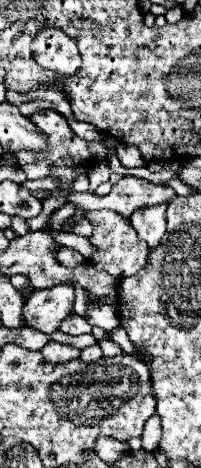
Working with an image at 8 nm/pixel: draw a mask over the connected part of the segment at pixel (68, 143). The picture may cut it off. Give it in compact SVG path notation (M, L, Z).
M41 110L41 112L35 112L31 122L37 126L39 132L47 134L49 136L49 150L45 152L17 152L17 162L19 166L25 170L27 178L29 180L35 180L35 178L43 178L43 176L55 176L55 178L61 178L63 180L63 188L69 188L71 182L79 176L79 174L87 174L91 164L93 164L93 158L91 158L91 152L87 148L87 142L83 138L79 138L69 122L65 120L65 116L61 116L59 112L55 110Z

